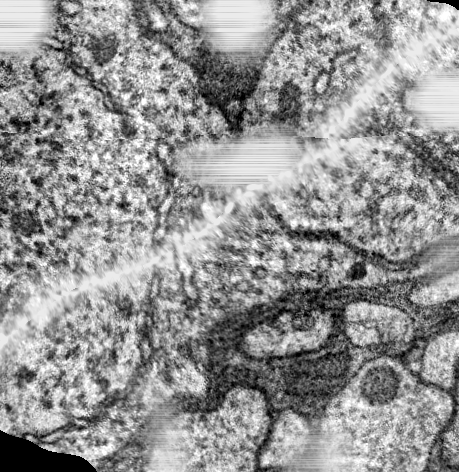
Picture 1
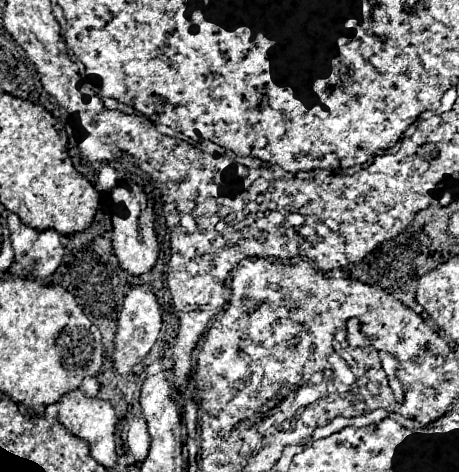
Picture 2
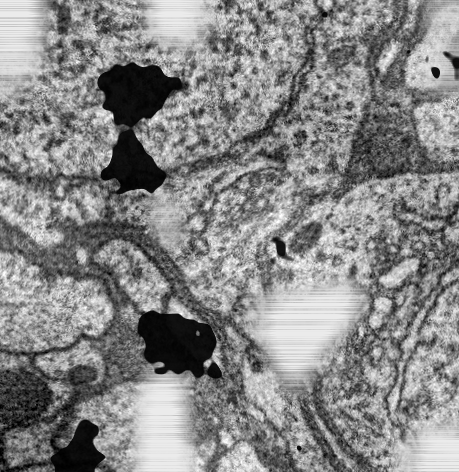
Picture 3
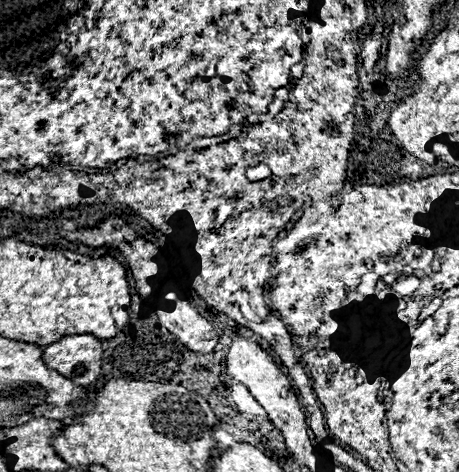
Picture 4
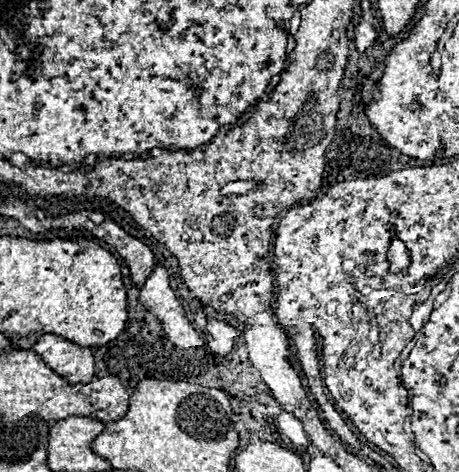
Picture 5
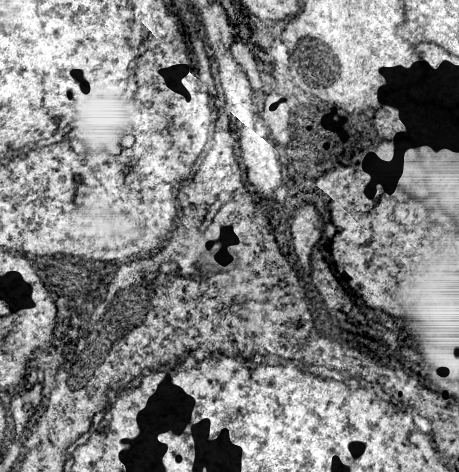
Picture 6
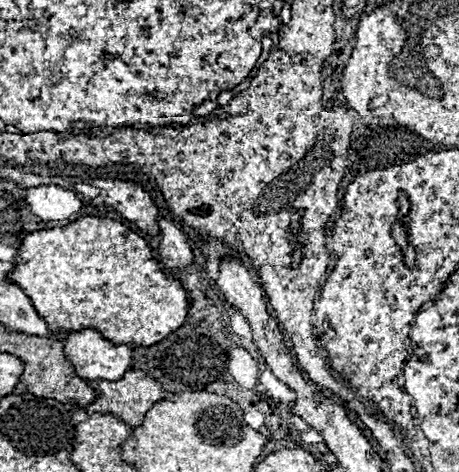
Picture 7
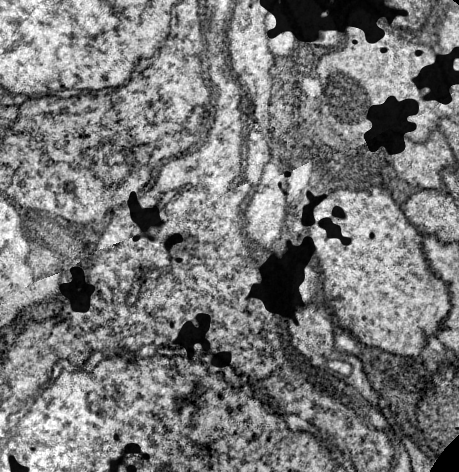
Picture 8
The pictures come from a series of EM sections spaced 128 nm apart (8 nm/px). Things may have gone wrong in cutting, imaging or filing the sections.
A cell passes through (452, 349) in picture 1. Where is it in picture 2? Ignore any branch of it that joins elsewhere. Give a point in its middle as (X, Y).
(93, 420)

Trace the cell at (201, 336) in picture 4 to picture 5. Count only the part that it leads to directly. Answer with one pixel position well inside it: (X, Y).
(158, 297)

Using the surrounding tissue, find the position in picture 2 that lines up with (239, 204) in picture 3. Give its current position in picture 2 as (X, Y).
(259, 214)

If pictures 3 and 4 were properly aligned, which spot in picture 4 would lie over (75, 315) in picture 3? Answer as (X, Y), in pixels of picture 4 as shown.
(80, 308)

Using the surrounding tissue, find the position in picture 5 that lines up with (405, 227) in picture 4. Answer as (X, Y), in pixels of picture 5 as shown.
(384, 223)

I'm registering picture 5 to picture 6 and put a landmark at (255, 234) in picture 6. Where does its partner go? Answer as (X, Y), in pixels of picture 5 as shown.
(202, 256)

